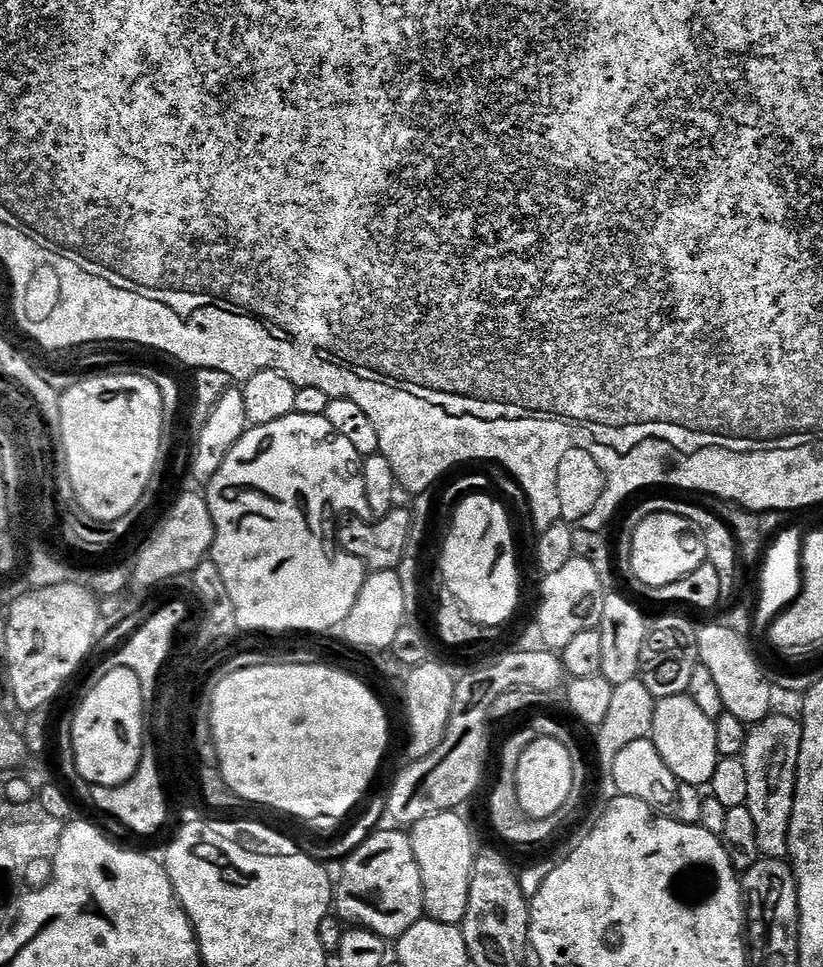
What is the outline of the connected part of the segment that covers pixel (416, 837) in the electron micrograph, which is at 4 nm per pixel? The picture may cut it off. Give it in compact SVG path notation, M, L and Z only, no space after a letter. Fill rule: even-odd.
M456 810L435 812L410 828L414 858L418 858L418 870L422 870L427 919L459 926L464 923L470 898L472 867L478 855L478 847L476 848L475 842L472 841L472 828L460 814Z

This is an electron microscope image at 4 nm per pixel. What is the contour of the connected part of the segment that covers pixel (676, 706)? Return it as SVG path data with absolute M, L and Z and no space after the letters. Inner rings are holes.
M690 695L657 700L650 739L658 754L662 754L662 762L670 766L681 784L711 785L714 766L718 766L721 758L716 737L716 721L706 718Z

